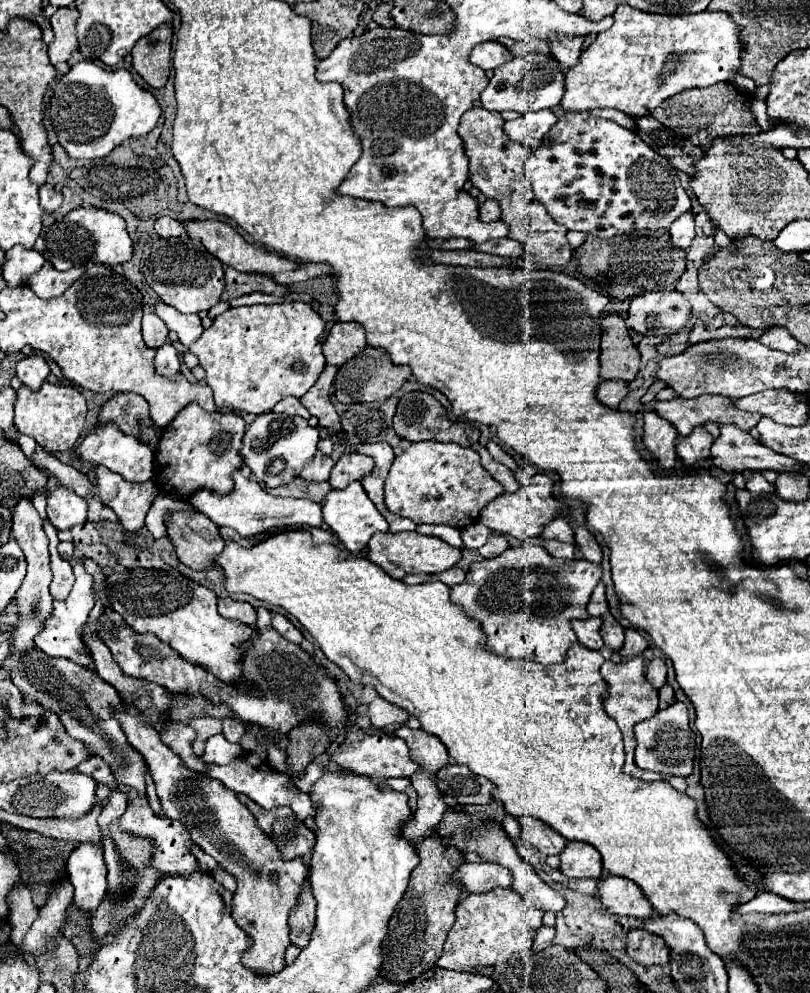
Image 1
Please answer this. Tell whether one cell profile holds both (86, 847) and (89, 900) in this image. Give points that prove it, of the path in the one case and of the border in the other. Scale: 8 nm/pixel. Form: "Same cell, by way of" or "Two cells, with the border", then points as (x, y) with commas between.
Same cell, by way of (96, 894)

